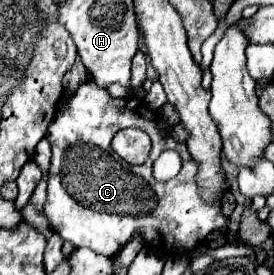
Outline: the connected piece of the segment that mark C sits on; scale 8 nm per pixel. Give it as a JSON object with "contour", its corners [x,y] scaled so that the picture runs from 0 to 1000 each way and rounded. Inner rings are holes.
{"contour":[[[307,302],[285,316],[270,353],[255,360],[255,382],[241,411],[204,418],[204,433],[175,462],[168,505],[190,527],[190,607],[182,607],[182,651],[175,651],[175,731],[161,745],[161,775],[190,818],[190,840],[204,840],[234,876],[255,876],[270,898],[321,898],[365,927],[409,935],[423,927],[467,869],[482,869],[489,847],[511,847],[533,898],[555,898],[584,935],[613,942],[672,913],[701,913],[730,898],[752,862],[788,833],[832,825],[832,789],[810,775],[810,731],[745,731],[730,709],[723,665],[715,665],[715,622],[723,593],[693,578],[693,564],[664,564],[664,615],[642,644],[620,658],[569,658],[555,636],[555,593],[584,556],[606,542],[635,542],[635,505],[591,476],[569,469],[569,447],[555,440],[555,418],[540,411],[540,389],[482,353],[482,360],[409,360],[380,324],[350,316],[350,302]],[[460,462],[504,462],[526,469],[555,505],[555,556],[547,578],[511,600],[482,607],[453,578],[438,578],[409,535],[409,498]]]}

